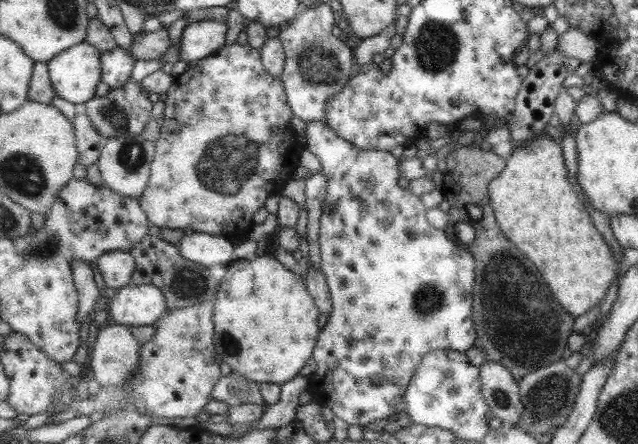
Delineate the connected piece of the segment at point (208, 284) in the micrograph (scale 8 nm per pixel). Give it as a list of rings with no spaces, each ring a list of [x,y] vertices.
[[[148,235],[140,244],[130,251],[137,260],[137,271],[133,281],[141,284],[155,284],[164,289],[168,297],[167,312],[174,309],[185,309],[218,298],[222,282],[211,273],[211,269],[202,263],[187,259],[182,248],[161,235]]]

